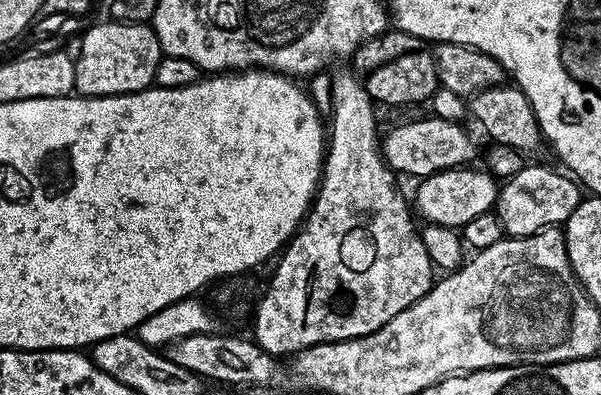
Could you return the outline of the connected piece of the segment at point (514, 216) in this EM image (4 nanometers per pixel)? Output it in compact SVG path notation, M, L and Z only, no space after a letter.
M528 163L499 186L494 212L500 216L507 236L529 237L543 229L563 226L574 215L582 200L581 186L567 172L557 169Z

